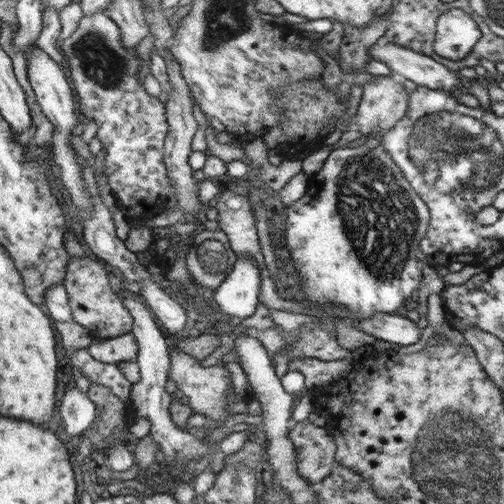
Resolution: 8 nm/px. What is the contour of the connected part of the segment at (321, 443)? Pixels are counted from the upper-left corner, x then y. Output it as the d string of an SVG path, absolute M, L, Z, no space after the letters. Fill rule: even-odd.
M307 419L298 422L298 424L293 424L287 437L297 452L297 469L310 484L319 483L336 466L335 452L337 446L334 443L334 438L324 427L315 426L313 422Z

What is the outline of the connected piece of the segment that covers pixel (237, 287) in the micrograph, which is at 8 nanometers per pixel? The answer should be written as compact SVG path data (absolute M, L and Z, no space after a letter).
M252 257L238 258L233 269L215 289L213 298L232 318L248 318L257 309L261 291L261 274Z

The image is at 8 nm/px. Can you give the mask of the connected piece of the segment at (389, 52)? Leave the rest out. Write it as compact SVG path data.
M376 42L369 46L369 55L372 59L387 64L392 74L402 80L412 80L417 85L448 92L460 86L459 74L436 62L430 55L399 44Z

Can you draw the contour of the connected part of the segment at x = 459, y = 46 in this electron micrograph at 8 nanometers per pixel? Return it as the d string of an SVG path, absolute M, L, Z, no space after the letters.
M460 9L441 14L435 28L435 53L455 61L462 60L481 38L479 25Z

